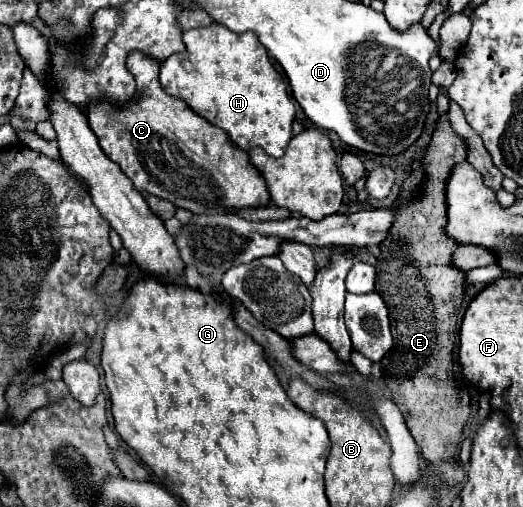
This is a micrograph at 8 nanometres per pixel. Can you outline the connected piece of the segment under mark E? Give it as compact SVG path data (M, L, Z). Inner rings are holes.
M445 116L439 118L421 164L427 174L425 190L417 200L397 210L389 236L379 246L381 254L375 266L375 290L387 302L393 334L393 346L381 360L381 372L421 456L447 486L465 478L465 470L457 464L457 452L463 426L471 414L469 390L455 380L453 364L453 350L459 342L459 326L463 320L465 272L451 266L451 254L457 244L443 230L447 224L445 180L451 168L465 158L465 142L451 130Z

